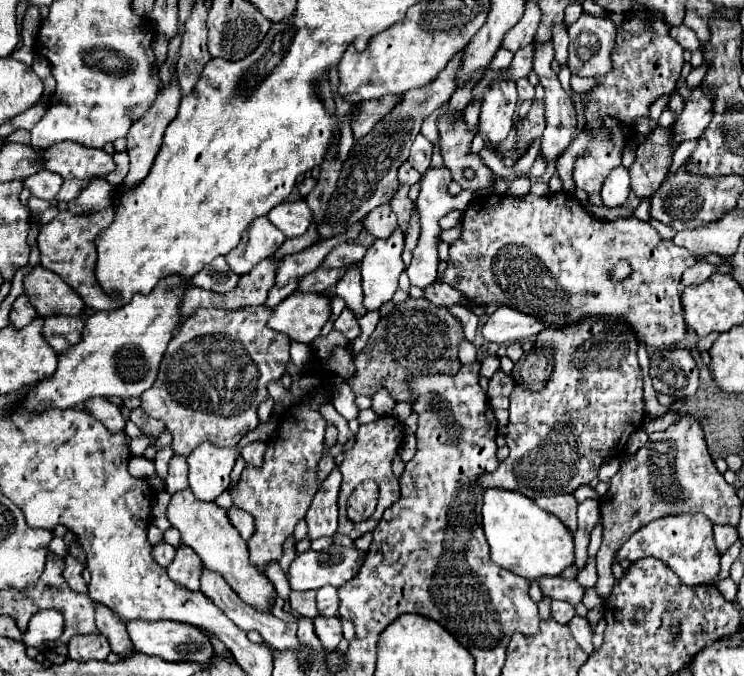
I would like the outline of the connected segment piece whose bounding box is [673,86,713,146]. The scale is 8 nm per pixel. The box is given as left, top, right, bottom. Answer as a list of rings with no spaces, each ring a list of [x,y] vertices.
[[[697,86],[691,90],[691,96],[685,100],[679,120],[673,126],[675,146],[679,146],[685,140],[701,136],[701,132],[707,128],[711,120],[711,108],[713,108],[711,104],[713,100],[705,94],[703,86]]]

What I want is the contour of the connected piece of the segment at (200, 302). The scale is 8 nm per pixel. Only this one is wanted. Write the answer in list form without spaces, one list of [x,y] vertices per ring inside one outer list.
[[[275,256],[261,260],[251,272],[239,278],[237,286],[231,292],[225,292],[225,294],[189,286],[183,298],[183,304],[181,304],[183,318],[187,318],[193,310],[201,306],[205,308],[243,308],[243,306],[265,304],[269,290],[275,286],[279,264],[281,260],[277,260]]]

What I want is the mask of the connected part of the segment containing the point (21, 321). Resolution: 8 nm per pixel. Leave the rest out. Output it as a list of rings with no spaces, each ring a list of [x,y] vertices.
[[[21,294],[15,302],[13,302],[13,308],[11,308],[11,314],[9,314],[9,322],[17,328],[29,324],[29,320],[33,320],[33,316],[37,316],[33,304],[29,302],[29,296],[27,294]]]

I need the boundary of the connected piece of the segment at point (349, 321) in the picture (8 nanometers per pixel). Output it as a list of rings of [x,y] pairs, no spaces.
[[[345,308],[341,314],[339,314],[339,318],[333,322],[333,330],[337,330],[337,332],[341,332],[347,340],[353,340],[353,338],[357,338],[359,336],[359,324],[357,324],[357,318]]]

